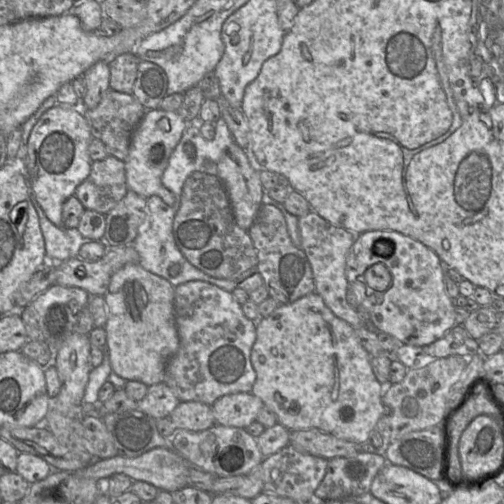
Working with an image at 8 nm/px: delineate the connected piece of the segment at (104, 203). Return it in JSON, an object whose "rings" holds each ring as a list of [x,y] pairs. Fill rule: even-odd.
{"rings":[[[109,155],[92,162],[88,177],[77,186],[74,196],[85,210],[106,215],[127,191],[124,161]]]}

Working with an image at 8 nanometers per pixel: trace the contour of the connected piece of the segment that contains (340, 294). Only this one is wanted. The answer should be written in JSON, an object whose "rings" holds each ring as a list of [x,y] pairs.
{"rings":[[[313,211],[298,217],[298,229],[301,237],[300,247],[304,250],[312,268],[314,291],[321,296],[335,316],[354,328],[363,327],[361,318],[347,301],[346,257],[356,235],[344,228],[330,224]]]}

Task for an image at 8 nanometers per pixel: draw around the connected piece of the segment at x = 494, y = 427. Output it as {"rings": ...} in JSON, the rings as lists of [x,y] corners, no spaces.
{"rings":[[[487,415],[475,417],[458,442],[460,467],[454,470],[458,484],[469,484],[498,467],[503,441],[497,421]]]}

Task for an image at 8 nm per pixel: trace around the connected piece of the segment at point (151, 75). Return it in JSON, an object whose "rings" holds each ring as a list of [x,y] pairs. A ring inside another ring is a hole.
{"rings":[[[147,61],[139,63],[132,94],[147,110],[159,107],[167,96],[167,87],[167,75],[160,66]]]}

